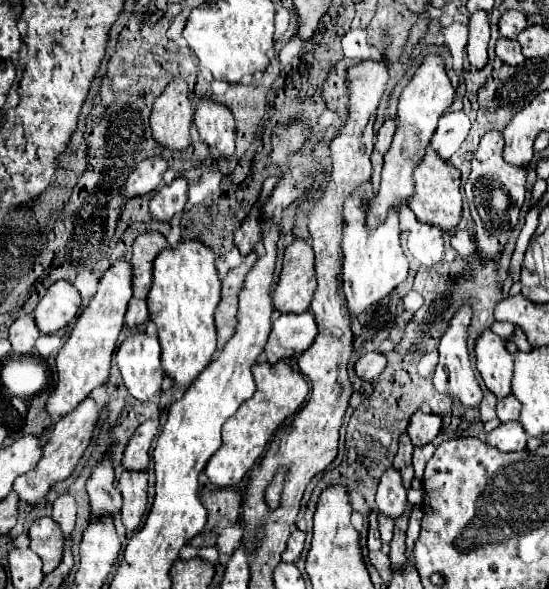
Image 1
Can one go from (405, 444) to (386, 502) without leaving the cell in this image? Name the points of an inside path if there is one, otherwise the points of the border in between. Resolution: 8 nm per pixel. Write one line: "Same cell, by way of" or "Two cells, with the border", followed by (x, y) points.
Two cells, with the border (393, 467), (397, 469), (397, 472), (400, 472), (404, 487), (408, 490)

